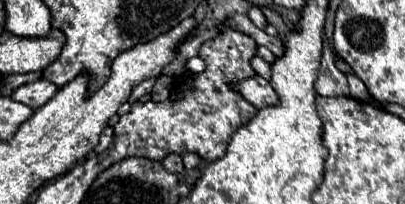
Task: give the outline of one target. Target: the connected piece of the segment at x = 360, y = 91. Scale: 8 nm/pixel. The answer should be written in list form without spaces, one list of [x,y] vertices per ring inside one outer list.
[[[347,75],[347,79],[349,79],[351,97],[355,97],[355,99],[359,99],[359,101],[371,101],[369,91],[367,91],[365,83],[363,83],[359,77],[355,77],[355,75]]]

